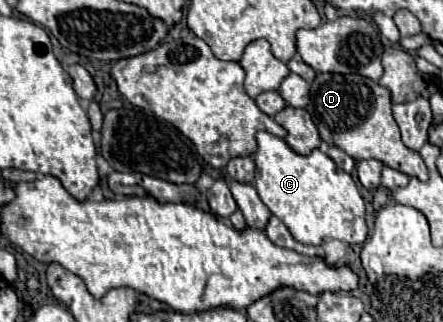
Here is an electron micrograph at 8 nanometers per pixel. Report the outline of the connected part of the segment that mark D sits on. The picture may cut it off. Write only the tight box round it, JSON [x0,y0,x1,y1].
[307,74,427,182]

